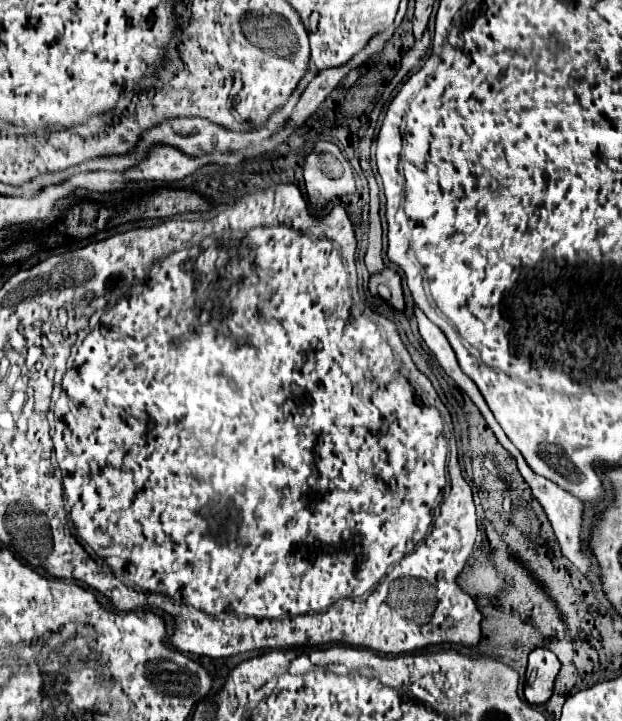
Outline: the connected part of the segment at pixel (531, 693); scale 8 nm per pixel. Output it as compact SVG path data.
M535 648L529 654L525 698L529 704L545 704L553 694L553 680L559 672L559 658L549 648Z

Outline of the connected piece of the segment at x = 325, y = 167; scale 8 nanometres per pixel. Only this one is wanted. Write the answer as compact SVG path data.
M319 142L305 156L303 178L309 202L323 206L325 202L355 190L355 174L341 150L331 142Z

